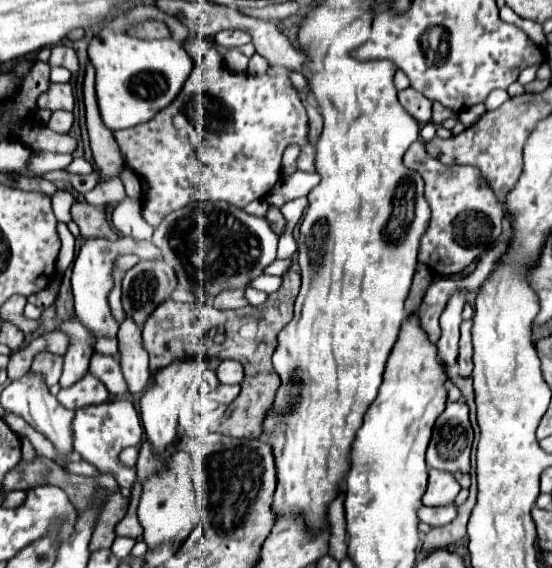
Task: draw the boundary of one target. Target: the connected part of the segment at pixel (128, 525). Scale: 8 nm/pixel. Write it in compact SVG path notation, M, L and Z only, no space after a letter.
M135 484L131 486L131 500L129 500L129 510L125 514L125 518L117 524L115 534L117 536L129 536L129 538L139 538L143 535L143 528L137 520L137 498L135 498Z

